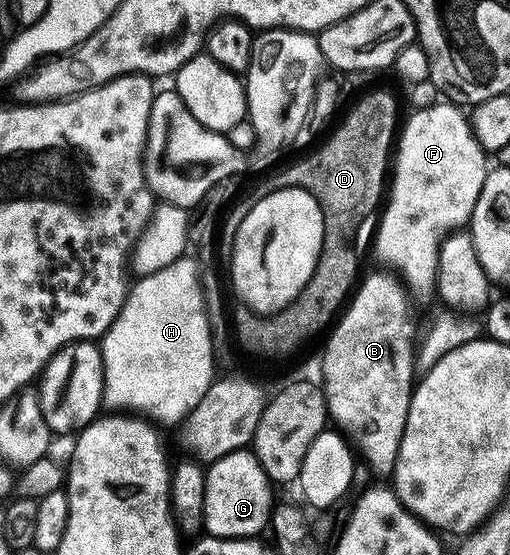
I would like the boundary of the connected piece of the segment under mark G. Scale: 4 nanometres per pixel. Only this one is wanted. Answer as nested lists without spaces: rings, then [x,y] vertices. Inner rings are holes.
[[[241,449],[226,453],[207,468],[204,477],[202,527],[214,539],[251,539],[269,526],[274,500],[273,484],[262,469],[255,451]]]

